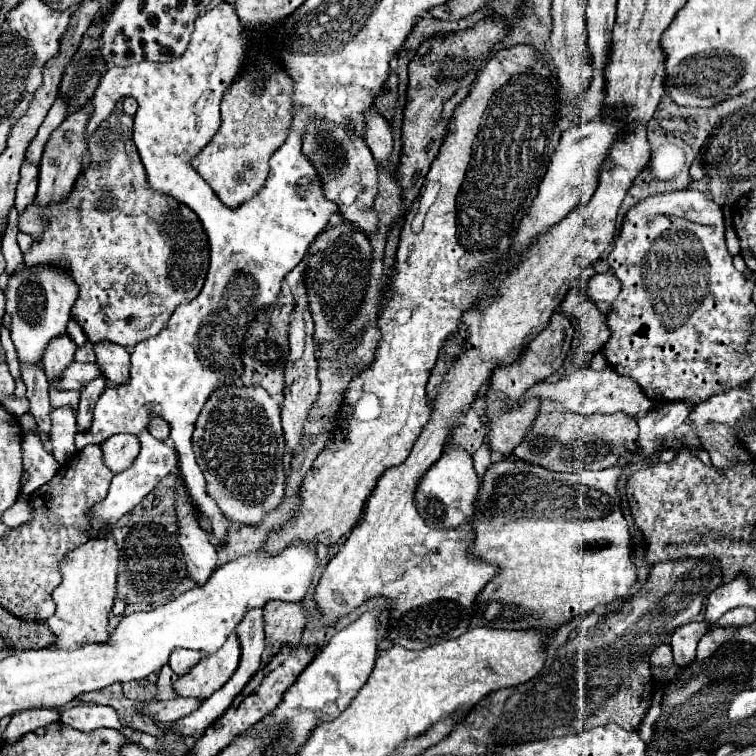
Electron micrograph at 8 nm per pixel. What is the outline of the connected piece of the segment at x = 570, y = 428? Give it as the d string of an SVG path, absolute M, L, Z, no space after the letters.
M551 411L539 413L533 429L515 447L513 455L529 463L547 467L551 471L577 473L585 469L607 469L617 463L617 459L635 447L637 439L637 419L619 411L613 415L579 415L571 411Z

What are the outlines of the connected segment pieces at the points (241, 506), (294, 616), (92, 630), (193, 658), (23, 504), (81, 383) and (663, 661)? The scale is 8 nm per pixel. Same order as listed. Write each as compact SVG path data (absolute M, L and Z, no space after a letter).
M221 387L211 395L207 405L203 407L193 433L193 451L195 459L205 475L207 493L217 501L219 509L227 519L257 527L269 511L281 505L283 501L283 453L285 453L285 439L281 429L279 405L269 397L263 387Z
M269 601L263 609L265 617L265 635L269 643L293 643L299 645L303 627L309 619L309 611L303 603L287 603L287 601Z
M103 535L103 539L89 539L85 545L71 551L67 563L63 563L63 581L53 591L57 611L47 619L47 627L55 637L51 647L63 649L65 645L107 643L111 639L107 625L115 601L117 557L117 545L111 535Z
M175 649L171 653L171 659L169 659L169 667L181 677L185 673L189 673L197 663L199 659L203 657L205 653L203 651L193 651L193 649Z
M19 497L17 503L3 513L3 519L5 519L5 523L7 523L9 527L19 527L19 525L31 521L31 519L29 519L31 513L33 513L33 511L31 511L31 505L29 505L27 497Z
M71 363L71 367L67 367L67 371L63 373L63 379L49 385L57 389L81 389L99 375L103 375L103 371L97 363Z
M661 645L651 653L651 665L659 669L669 669L673 663L673 653L669 645Z

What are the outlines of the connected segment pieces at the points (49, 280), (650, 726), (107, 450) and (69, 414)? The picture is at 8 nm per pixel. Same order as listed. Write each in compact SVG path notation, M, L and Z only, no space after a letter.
M27 267L19 275L11 275L11 283L5 291L5 313L11 317L11 339L17 349L17 357L21 365L39 365L43 359L43 351L47 343L55 337L65 335L67 323L71 319L71 307L77 299L75 283L67 279L67 275L59 275L59 271L27 271Z
M649 711L645 715L645 721L641 723L641 727L637 731L639 731L639 737L649 745L653 741L653 735L655 735L655 713Z
M117 433L101 443L103 459L113 473L131 467L133 459L139 455L139 437L133 433Z
M59 407L51 411L51 433L49 433L49 441L53 445L53 457L57 459L59 465L65 465L75 453L75 435L77 435L77 427L75 427L75 411L71 407Z

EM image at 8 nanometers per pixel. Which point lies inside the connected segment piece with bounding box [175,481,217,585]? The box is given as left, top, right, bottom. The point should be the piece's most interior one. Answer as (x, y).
(201, 556)

